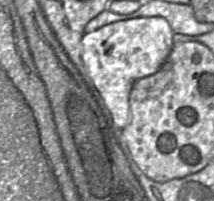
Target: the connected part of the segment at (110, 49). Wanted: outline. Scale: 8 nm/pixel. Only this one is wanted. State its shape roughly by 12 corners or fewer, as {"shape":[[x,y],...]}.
{"shape":[[162,17],[83,35],[88,87],[115,127],[174,47]]}

